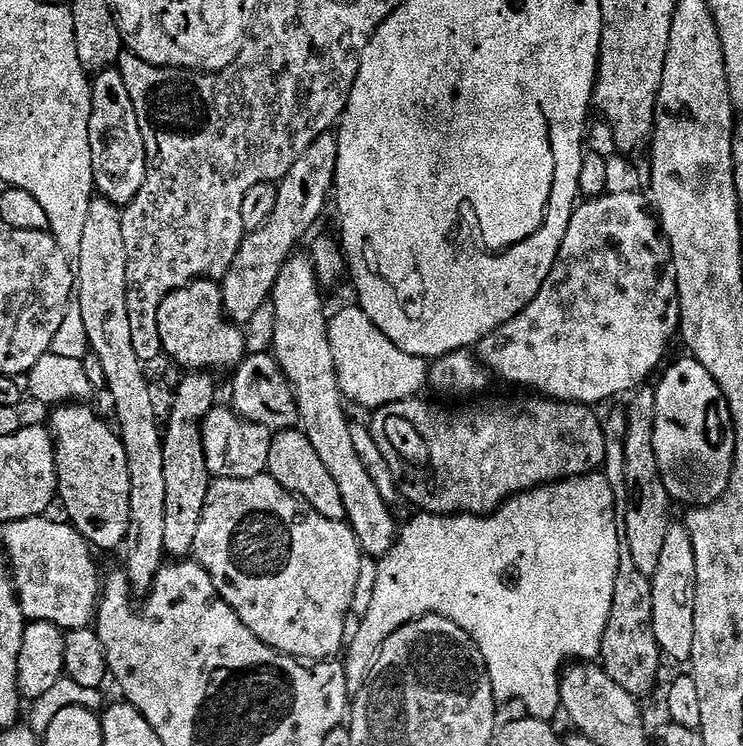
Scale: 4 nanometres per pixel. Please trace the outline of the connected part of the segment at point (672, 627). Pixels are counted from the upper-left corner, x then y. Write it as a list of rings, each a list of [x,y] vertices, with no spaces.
[[[673,523],[669,527],[668,533],[666,534],[666,543],[662,546],[662,555],[660,555],[658,561],[658,570],[651,576],[652,582],[652,593],[654,594],[654,638],[658,642],[661,653],[665,657],[668,656],[672,660],[684,660],[684,662],[691,661],[692,651],[694,650],[694,606],[696,605],[696,567],[694,566],[694,542],[690,542],[690,534],[688,533],[687,527],[683,523]]]

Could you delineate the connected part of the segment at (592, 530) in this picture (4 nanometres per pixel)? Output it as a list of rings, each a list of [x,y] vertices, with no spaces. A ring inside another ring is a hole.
[[[593,474],[590,476],[575,476],[569,480],[557,480],[555,484],[544,484],[541,488],[531,488],[528,492],[522,492],[519,496],[512,497],[511,500],[505,500],[504,507],[486,516],[470,516],[467,514],[457,514],[454,516],[437,516],[435,512],[420,512],[416,517],[409,522],[408,525],[399,529],[396,537],[396,545],[392,547],[388,553],[379,557],[376,568],[376,577],[372,580],[372,593],[368,596],[368,609],[362,612],[360,616],[360,625],[358,626],[358,634],[354,634],[352,640],[347,641],[346,656],[343,659],[344,673],[346,674],[346,686],[349,693],[355,694],[362,690],[362,686],[366,682],[368,672],[372,668],[372,664],[376,661],[376,655],[380,652],[380,647],[386,642],[386,638],[390,638],[390,634],[394,634],[402,626],[406,626],[411,620],[417,620],[423,616],[441,616],[450,622],[454,622],[458,626],[462,626],[462,630],[466,630],[466,634],[470,634],[470,638],[478,646],[478,650],[482,654],[482,658],[486,662],[486,670],[490,674],[490,686],[494,690],[497,701],[504,702],[504,700],[517,700],[518,703],[524,707],[523,711],[529,716],[538,718],[539,720],[547,720],[549,722],[555,721],[557,714],[561,711],[560,702],[560,680],[561,673],[564,672],[566,665],[569,662],[592,662],[600,655],[600,647],[602,646],[602,638],[606,634],[606,622],[610,618],[610,606],[614,602],[614,578],[618,578],[618,526],[616,525],[616,499],[614,498],[614,490],[610,486],[610,482],[602,474]]]

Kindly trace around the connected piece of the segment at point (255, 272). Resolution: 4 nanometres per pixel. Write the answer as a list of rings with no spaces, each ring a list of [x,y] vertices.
[[[335,131],[322,134],[310,147],[307,148],[294,162],[294,166],[283,180],[278,184],[278,202],[274,206],[274,214],[266,226],[262,226],[257,232],[249,232],[244,237],[238,254],[234,254],[234,262],[228,273],[224,275],[222,287],[224,289],[224,311],[227,319],[233,324],[248,326],[248,323],[260,312],[260,307],[269,303],[274,286],[278,282],[278,274],[282,274],[282,266],[297,251],[300,239],[315,226],[324,212],[324,207],[329,207],[330,197],[334,192],[336,182],[336,167],[338,166],[338,136]]]

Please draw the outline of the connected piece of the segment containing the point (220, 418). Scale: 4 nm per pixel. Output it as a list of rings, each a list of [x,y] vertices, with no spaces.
[[[217,406],[203,422],[204,449],[209,477],[218,480],[241,480],[265,475],[270,462],[273,429],[243,420],[231,407]]]

